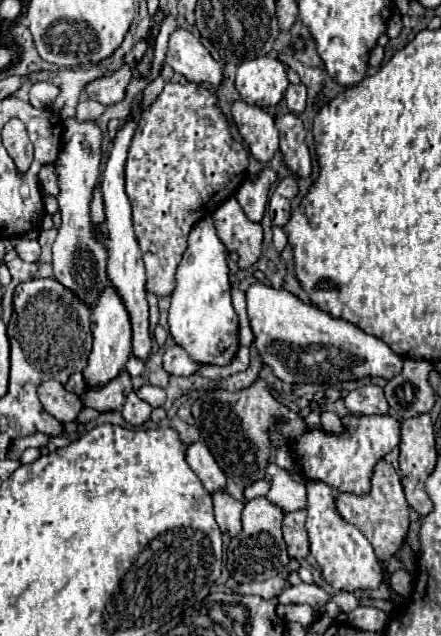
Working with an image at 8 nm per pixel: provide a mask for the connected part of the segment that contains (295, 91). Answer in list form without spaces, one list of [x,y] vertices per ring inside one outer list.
[[[302,83],[290,85],[286,95],[284,95],[284,101],[292,113],[296,113],[296,115],[304,113],[304,109],[306,109],[306,87]]]

